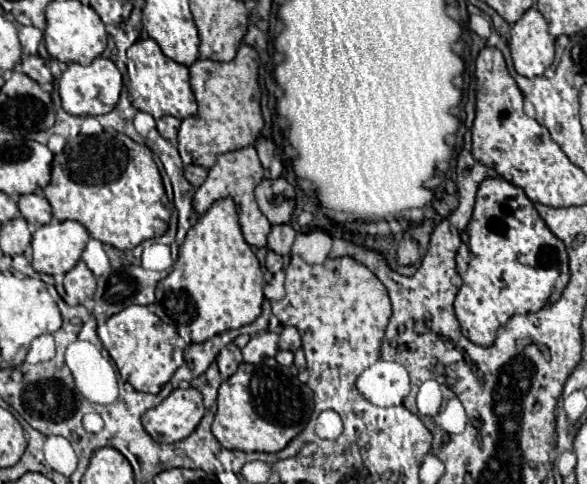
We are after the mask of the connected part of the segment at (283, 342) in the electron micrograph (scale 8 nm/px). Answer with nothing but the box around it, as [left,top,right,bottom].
[280,327,302,353]

